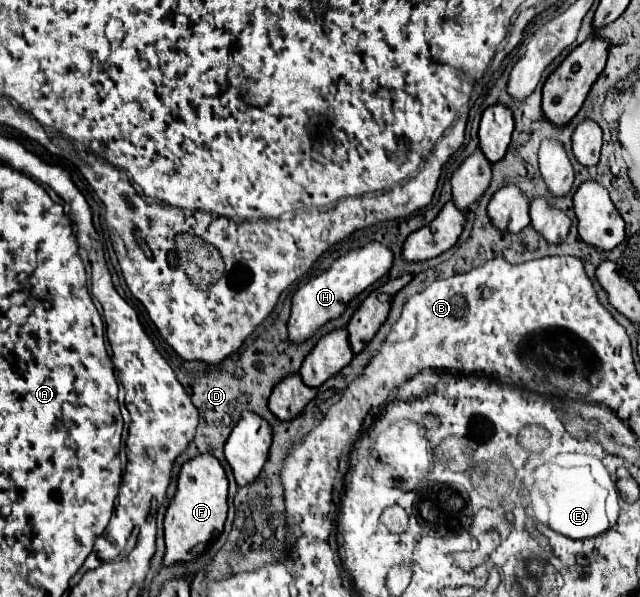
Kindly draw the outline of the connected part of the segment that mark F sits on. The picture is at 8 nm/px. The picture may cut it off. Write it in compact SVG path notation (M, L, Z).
M200 453L180 467L178 489L164 515L164 539L166 539L164 565L196 559L200 551L212 543L212 539L224 529L228 511L226 499L228 479L216 457L212 457L210 453Z

